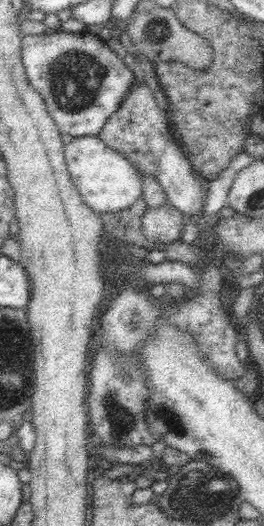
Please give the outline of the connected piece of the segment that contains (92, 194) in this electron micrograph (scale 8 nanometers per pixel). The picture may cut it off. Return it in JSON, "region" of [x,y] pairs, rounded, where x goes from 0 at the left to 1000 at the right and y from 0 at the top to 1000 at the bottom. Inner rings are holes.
{"region":[[[367,257],[280,260],[246,278],[246,306],[273,350],[303,367],[314,386],[367,407],[455,403],[542,375],[530,329],[511,314],[394,274]]]}

